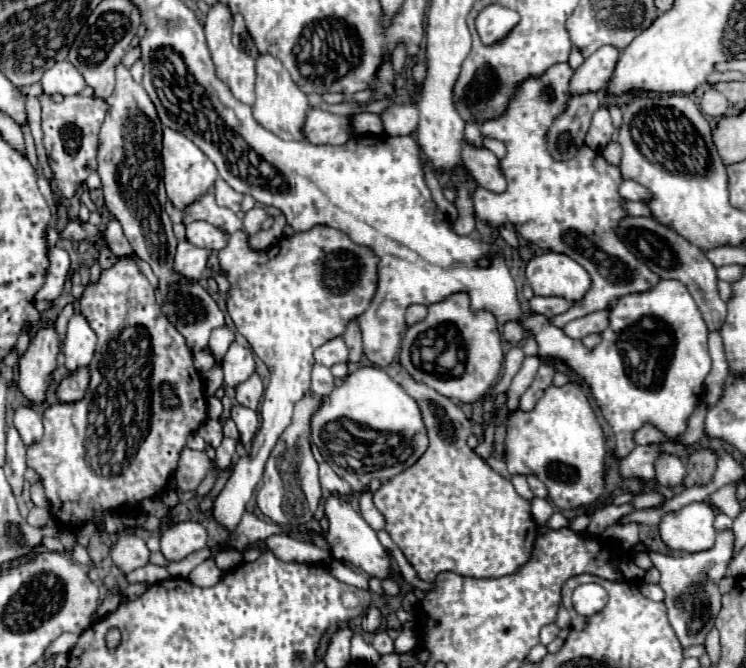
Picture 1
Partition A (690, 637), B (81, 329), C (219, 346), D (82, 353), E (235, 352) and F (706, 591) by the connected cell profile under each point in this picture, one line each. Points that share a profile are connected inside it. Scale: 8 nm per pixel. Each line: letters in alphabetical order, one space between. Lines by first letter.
A F
B D
C
E

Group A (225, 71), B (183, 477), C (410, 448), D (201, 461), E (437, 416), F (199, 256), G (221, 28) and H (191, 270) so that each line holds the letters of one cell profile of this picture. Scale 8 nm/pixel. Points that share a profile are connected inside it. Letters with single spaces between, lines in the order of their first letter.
A G
B D
C
E
F H

